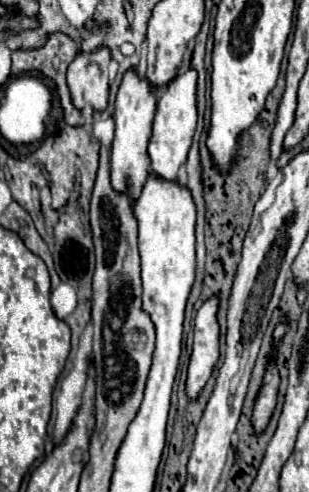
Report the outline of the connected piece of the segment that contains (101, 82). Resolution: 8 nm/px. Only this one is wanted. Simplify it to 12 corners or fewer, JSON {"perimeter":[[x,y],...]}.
{"perimeter":[[79,52],[67,84],[77,110],[107,108],[111,52]]}

